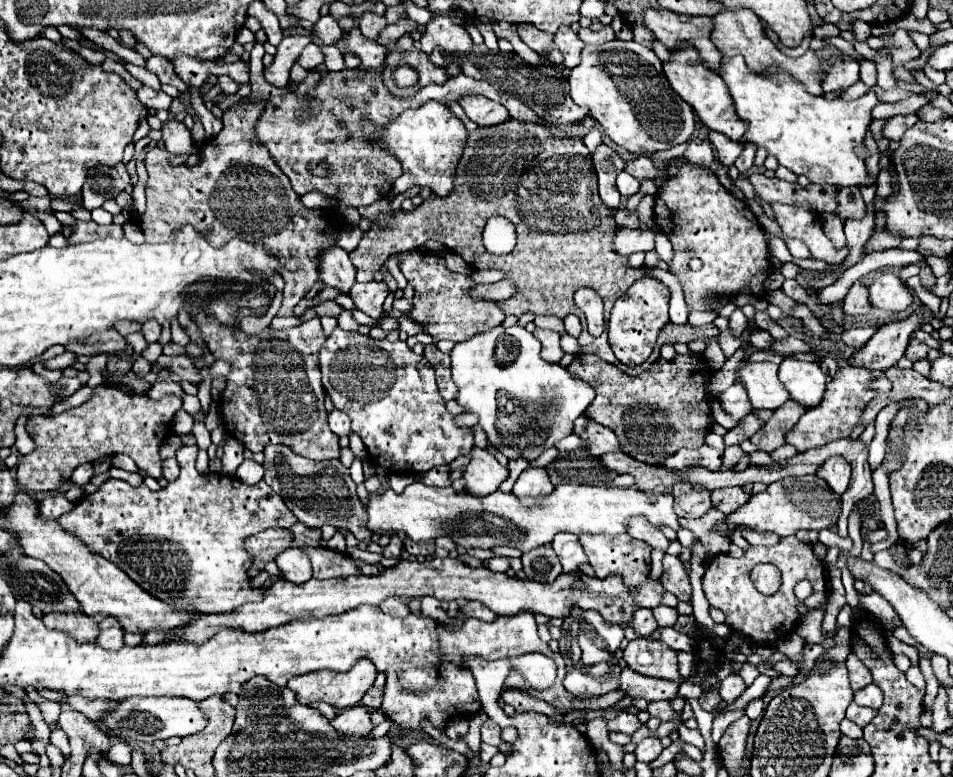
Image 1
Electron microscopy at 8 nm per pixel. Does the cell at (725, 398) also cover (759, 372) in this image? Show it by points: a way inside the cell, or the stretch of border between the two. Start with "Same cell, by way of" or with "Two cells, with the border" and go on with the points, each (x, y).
Two cells, with the border (738, 380), (741, 381), (741, 383), (743, 383), (743, 385), (747, 388), (747, 393), (749, 394), (753, 409), (755, 411)

